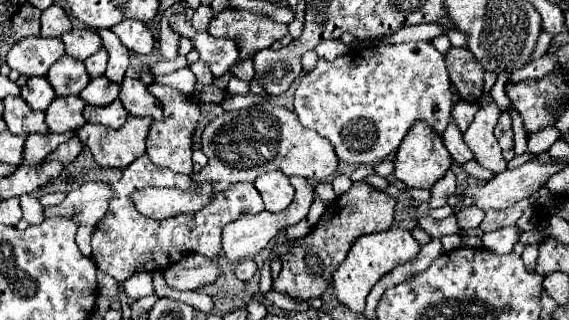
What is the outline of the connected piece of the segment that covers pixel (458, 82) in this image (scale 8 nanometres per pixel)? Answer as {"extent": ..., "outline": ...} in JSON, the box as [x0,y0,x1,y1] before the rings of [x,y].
{"extent":[445,48,483,102],"outline":[[[449,48],[449,52],[445,54],[445,62],[447,62],[447,70],[449,70],[449,78],[455,84],[459,96],[465,102],[479,102],[479,98],[483,96],[483,68],[479,68],[479,62],[475,60],[475,56],[471,56],[471,52],[467,52],[467,48]]]}

